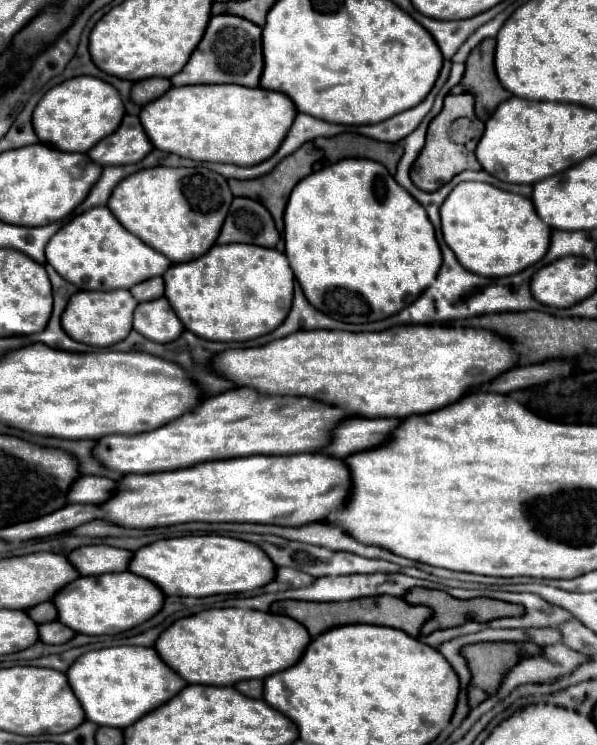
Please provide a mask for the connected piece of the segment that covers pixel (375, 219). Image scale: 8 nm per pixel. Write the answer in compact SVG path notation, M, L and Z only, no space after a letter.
M342 159L304 177L286 205L284 241L290 267L310 305L346 323L380 321L402 311L434 283L442 265L442 253L426 209L396 183L384 165L368 159Z

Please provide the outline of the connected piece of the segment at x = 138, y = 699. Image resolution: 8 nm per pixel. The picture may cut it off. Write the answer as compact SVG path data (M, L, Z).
M106 647L80 655L66 671L68 683L78 697L84 715L96 725L128 727L140 717L178 695L186 681L172 671L152 647Z

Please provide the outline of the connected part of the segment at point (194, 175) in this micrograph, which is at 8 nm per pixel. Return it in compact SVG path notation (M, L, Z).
M152 167L120 181L108 207L146 245L166 255L172 263L186 263L202 257L216 243L232 199L228 181L206 167Z

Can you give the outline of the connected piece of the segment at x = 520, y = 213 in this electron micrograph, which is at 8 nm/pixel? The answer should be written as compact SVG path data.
M460 183L454 187L454 191L446 197L442 209L442 235L446 245L454 251L462 267L470 269L472 273L478 273L482 277L508 277L514 273L524 271L526 267L538 263L550 245L552 229L538 217L532 201L528 197L502 191L490 183Z

